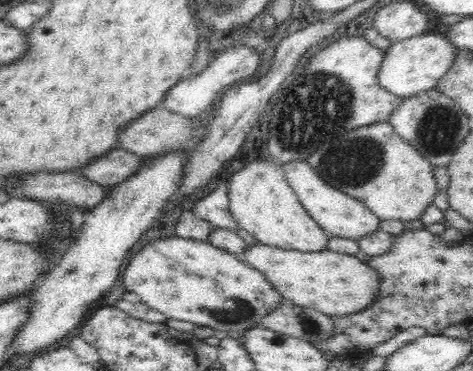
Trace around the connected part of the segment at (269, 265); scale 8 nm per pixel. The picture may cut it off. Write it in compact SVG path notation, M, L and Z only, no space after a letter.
M254 243L246 247L244 252L233 255L265 274L268 282L281 294L283 301L290 301L302 308L313 308L331 317L361 311L375 299L380 288L380 275L372 267L368 267L366 262L354 255L335 253L328 249L305 253Z

